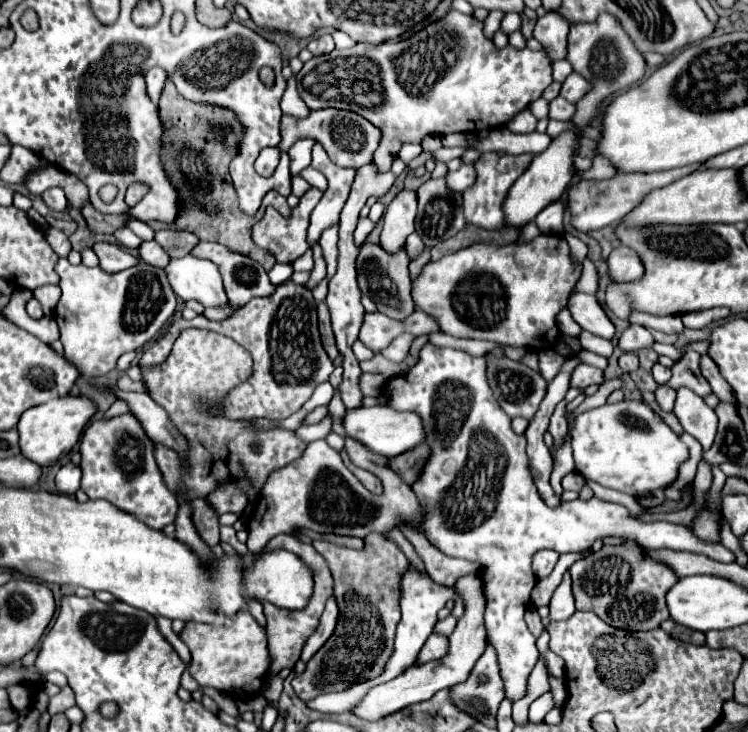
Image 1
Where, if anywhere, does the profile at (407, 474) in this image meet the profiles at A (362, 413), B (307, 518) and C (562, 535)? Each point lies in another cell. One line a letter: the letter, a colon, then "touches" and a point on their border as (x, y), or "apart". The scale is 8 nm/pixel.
A: touches (405, 450)
B: touches (396, 472)
C: touches (424, 463)

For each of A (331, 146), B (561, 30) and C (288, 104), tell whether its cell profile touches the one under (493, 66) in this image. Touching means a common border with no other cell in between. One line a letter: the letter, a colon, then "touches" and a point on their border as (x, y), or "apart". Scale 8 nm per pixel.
A: touches (362, 116)
B: touches (547, 56)
C: touches (298, 94)

